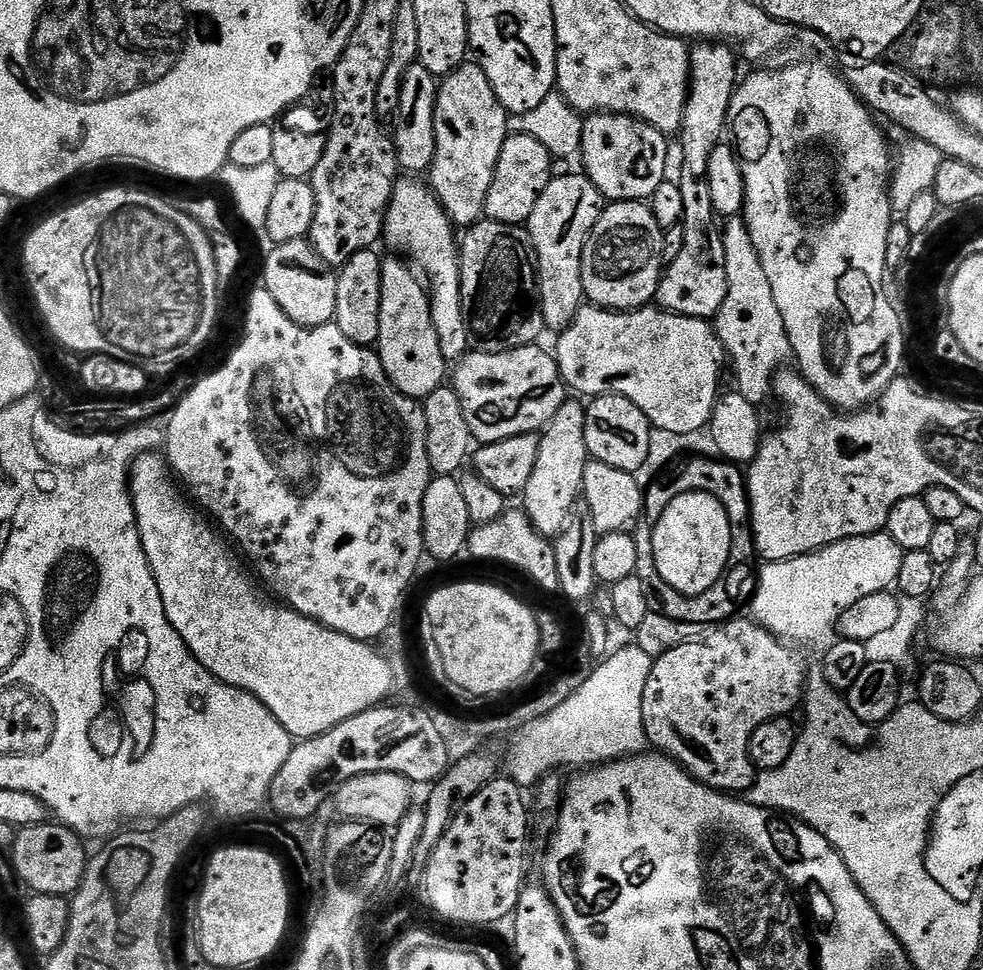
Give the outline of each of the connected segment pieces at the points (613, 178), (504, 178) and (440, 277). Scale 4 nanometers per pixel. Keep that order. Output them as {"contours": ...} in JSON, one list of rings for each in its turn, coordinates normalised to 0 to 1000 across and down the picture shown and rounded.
{"contours":[[[[607,115],[593,125],[594,133],[589,160],[594,161],[594,173],[599,186],[608,192],[615,207],[662,207],[665,196],[673,192],[680,178],[680,148],[677,137],[655,124],[630,120],[627,115]]],[[[518,139],[503,175],[503,188],[498,188],[498,200],[494,200],[492,223],[512,231],[536,232],[539,221],[543,221],[543,212],[547,212],[551,196],[555,196],[564,184],[562,169],[564,162],[551,146],[539,140]]],[[[404,185],[403,194],[399,198],[399,203],[395,209],[395,219],[391,222],[389,247],[390,251],[395,251],[397,255],[412,260],[412,262],[407,262],[414,265],[416,269],[424,268],[431,275],[432,281],[430,280],[430,284],[437,294],[439,335],[443,336],[448,349],[448,360],[453,372],[467,373],[478,362],[478,347],[472,331],[470,303],[468,302],[466,239],[453,221],[443,198],[432,187],[430,190],[427,186],[430,185]]]]}

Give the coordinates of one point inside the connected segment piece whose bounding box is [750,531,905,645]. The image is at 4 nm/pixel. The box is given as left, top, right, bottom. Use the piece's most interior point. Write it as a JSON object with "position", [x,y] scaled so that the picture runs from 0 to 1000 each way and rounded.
{"position":[815,618]}

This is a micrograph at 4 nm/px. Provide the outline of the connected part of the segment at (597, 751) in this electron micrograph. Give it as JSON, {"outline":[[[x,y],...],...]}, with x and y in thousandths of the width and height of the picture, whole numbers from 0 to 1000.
{"outline":[[[640,666],[640,668],[631,668],[624,671],[622,674],[613,677],[609,681],[610,685],[601,694],[600,692],[595,696],[592,707],[588,707],[588,711],[584,711],[584,715],[580,715],[580,720],[576,720],[576,724],[572,724],[572,728],[568,728],[568,732],[564,732],[560,736],[555,736],[555,740],[547,740],[540,742],[535,749],[529,752],[524,756],[521,767],[521,772],[517,775],[517,796],[516,799],[530,810],[544,810],[553,803],[554,800],[563,797],[569,788],[594,788],[590,790],[609,790],[612,788],[622,788],[625,784],[630,784],[636,779],[650,779],[660,770],[659,758],[655,752],[653,744],[653,715],[657,711],[657,699],[661,699],[661,691],[663,690],[664,677],[658,676],[652,668]]]}

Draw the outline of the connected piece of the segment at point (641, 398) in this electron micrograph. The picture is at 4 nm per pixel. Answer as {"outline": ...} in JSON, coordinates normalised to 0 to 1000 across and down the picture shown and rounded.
{"outline":[[[591,315],[586,327],[580,332],[580,336],[573,339],[567,346],[570,347],[566,351],[566,359],[564,358],[566,376],[570,378],[570,389],[574,391],[575,397],[581,403],[583,400],[584,403],[598,408],[597,410],[608,408],[632,408],[637,410],[641,414],[645,414],[645,419],[649,419],[649,423],[653,423],[653,427],[657,427],[659,436],[663,438],[664,442],[671,444],[672,441],[673,444],[681,445],[684,449],[704,449],[707,445],[714,444],[715,446],[721,440],[728,413],[734,407],[732,387],[736,386],[737,379],[739,384],[739,364],[734,353],[730,348],[727,337],[721,331],[702,328],[694,324],[686,324],[670,315],[645,318],[642,322],[624,322],[622,318]]]}

